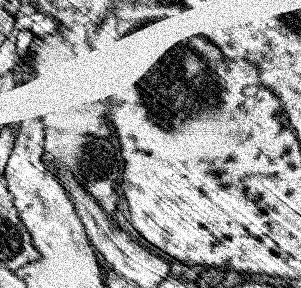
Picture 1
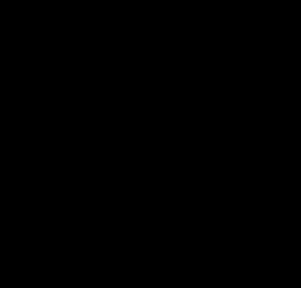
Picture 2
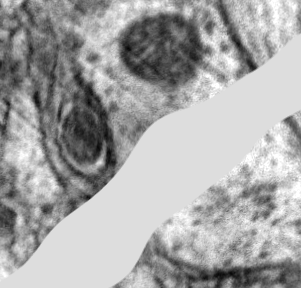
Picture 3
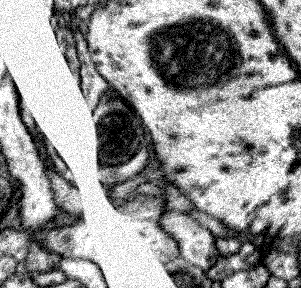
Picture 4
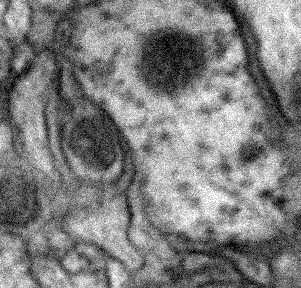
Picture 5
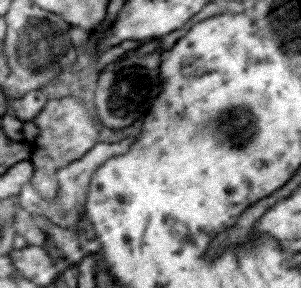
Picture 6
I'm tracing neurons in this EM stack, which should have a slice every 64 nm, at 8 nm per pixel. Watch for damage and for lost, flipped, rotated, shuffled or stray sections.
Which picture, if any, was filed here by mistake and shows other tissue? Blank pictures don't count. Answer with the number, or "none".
none

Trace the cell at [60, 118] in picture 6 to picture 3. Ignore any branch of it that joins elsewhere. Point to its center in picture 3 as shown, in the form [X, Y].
[137, 282]

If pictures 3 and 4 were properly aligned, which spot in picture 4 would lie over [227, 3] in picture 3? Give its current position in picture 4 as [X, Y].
[270, 14]

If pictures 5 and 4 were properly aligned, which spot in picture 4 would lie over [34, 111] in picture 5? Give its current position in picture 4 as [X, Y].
[13, 119]

